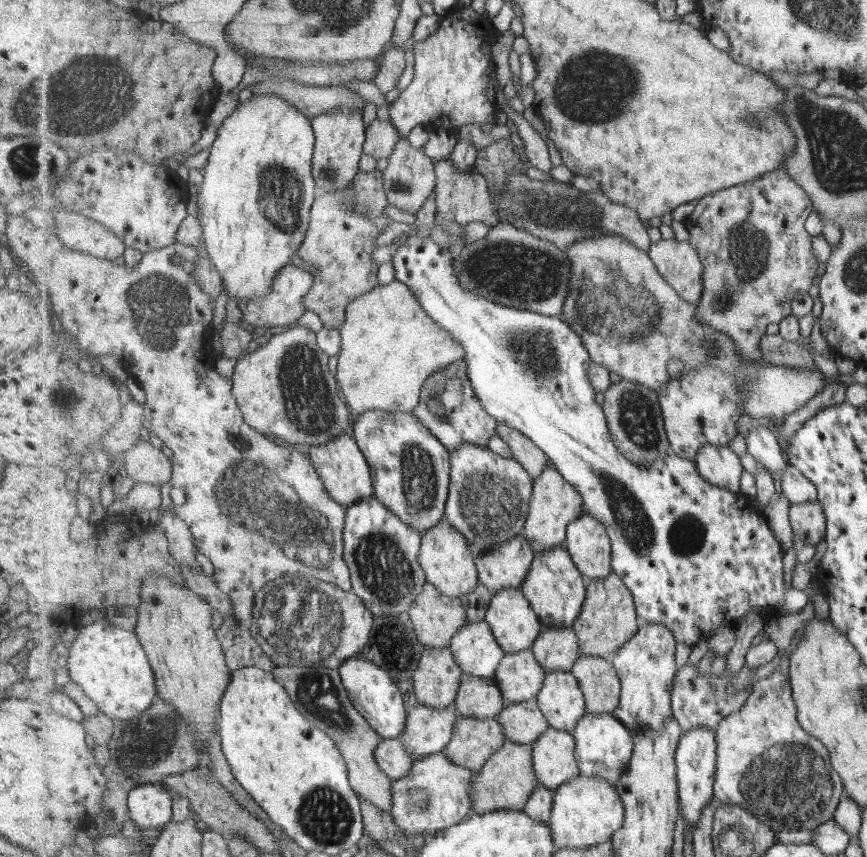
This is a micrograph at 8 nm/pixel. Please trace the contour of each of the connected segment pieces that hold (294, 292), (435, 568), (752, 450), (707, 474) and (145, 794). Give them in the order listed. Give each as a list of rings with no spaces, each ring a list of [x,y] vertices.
[[[289,263],[289,265],[283,267],[283,269],[277,273],[277,277],[275,277],[275,281],[273,281],[269,293],[265,293],[265,295],[261,295],[261,297],[253,297],[253,299],[249,299],[247,303],[243,301],[243,303],[239,304],[240,312],[243,315],[243,325],[250,327],[250,329],[255,327],[265,327],[268,329],[269,327],[280,327],[295,323],[296,320],[299,320],[299,318],[303,316],[303,312],[307,310],[305,304],[303,304],[303,299],[305,299],[305,295],[311,291],[313,283],[315,283],[313,273]]]
[[[446,518],[422,535],[419,562],[425,569],[426,580],[447,596],[462,597],[475,590],[480,582],[477,557],[471,550],[469,539],[459,529],[455,529],[455,525],[451,525],[451,521]]]
[[[774,426],[758,427],[749,431],[746,438],[747,451],[755,460],[762,463],[771,473],[782,475],[788,466],[789,458],[783,454]]]
[[[706,444],[699,449],[695,462],[699,473],[709,483],[731,489],[733,492],[741,492],[739,484],[745,468],[741,464],[739,454],[733,452],[728,445]]]
[[[143,783],[128,794],[130,817],[137,826],[154,829],[174,820],[174,793],[160,783]]]

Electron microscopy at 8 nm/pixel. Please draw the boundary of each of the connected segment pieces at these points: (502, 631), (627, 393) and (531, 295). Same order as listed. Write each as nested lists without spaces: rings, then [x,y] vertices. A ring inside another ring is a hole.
[[[513,587],[493,595],[486,621],[506,653],[531,649],[545,628],[522,589]]]
[[[622,379],[613,383],[604,395],[602,408],[607,416],[611,438],[626,458],[639,466],[666,458],[672,446],[664,422],[659,391],[637,381]]]
[[[500,222],[485,237],[485,248],[483,240],[479,240],[456,251],[453,268],[461,286],[471,294],[481,294],[509,308],[565,319],[563,308],[567,305],[573,271],[567,250],[554,241],[533,236],[520,226]]]

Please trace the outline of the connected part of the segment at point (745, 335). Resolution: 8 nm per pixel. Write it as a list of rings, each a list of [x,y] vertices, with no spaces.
[[[778,169],[777,171],[769,172],[767,174],[763,174],[761,178],[757,178],[757,180],[753,180],[751,182],[745,182],[743,184],[738,184],[737,186],[723,189],[721,191],[717,191],[714,193],[711,193],[709,196],[705,196],[705,198],[701,198],[701,200],[697,201],[697,206],[695,206],[695,210],[693,210],[693,214],[689,216],[689,219],[691,220],[691,223],[694,223],[695,228],[693,228],[693,240],[691,240],[691,244],[693,244],[693,248],[697,249],[699,251],[699,257],[701,257],[701,260],[703,261],[703,266],[705,266],[705,271],[703,272],[703,296],[701,296],[701,300],[699,300],[699,304],[697,304],[697,317],[699,317],[699,321],[702,322],[702,324],[709,324],[710,326],[713,326],[715,329],[719,329],[720,332],[723,332],[724,334],[727,334],[728,336],[731,336],[735,341],[736,344],[738,344],[740,348],[740,352],[742,352],[742,356],[744,356],[744,360],[748,362],[748,364],[752,364],[751,367],[741,367],[741,368],[760,368],[760,366],[765,365],[765,360],[762,358],[762,348],[760,347],[760,340],[764,336],[767,336],[765,332],[767,332],[767,326],[771,323],[781,323],[783,319],[786,319],[788,316],[791,316],[793,314],[793,298],[801,292],[801,290],[809,290],[811,288],[811,285],[815,284],[816,278],[817,278],[817,270],[819,270],[819,259],[817,259],[817,255],[814,253],[814,248],[812,244],[812,236],[807,232],[806,229],[806,222],[807,218],[809,218],[809,214],[813,213],[814,210],[814,204],[813,201],[811,201],[810,196],[807,194],[807,191],[801,187],[795,179],[791,178],[791,175],[787,173],[786,169]]]

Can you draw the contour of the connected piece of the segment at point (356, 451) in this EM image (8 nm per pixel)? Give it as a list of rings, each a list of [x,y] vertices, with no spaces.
[[[343,433],[324,446],[312,445],[308,447],[308,451],[318,476],[323,480],[330,496],[339,501],[339,504],[349,508],[363,498],[375,496],[371,466],[355,437],[351,438]]]

